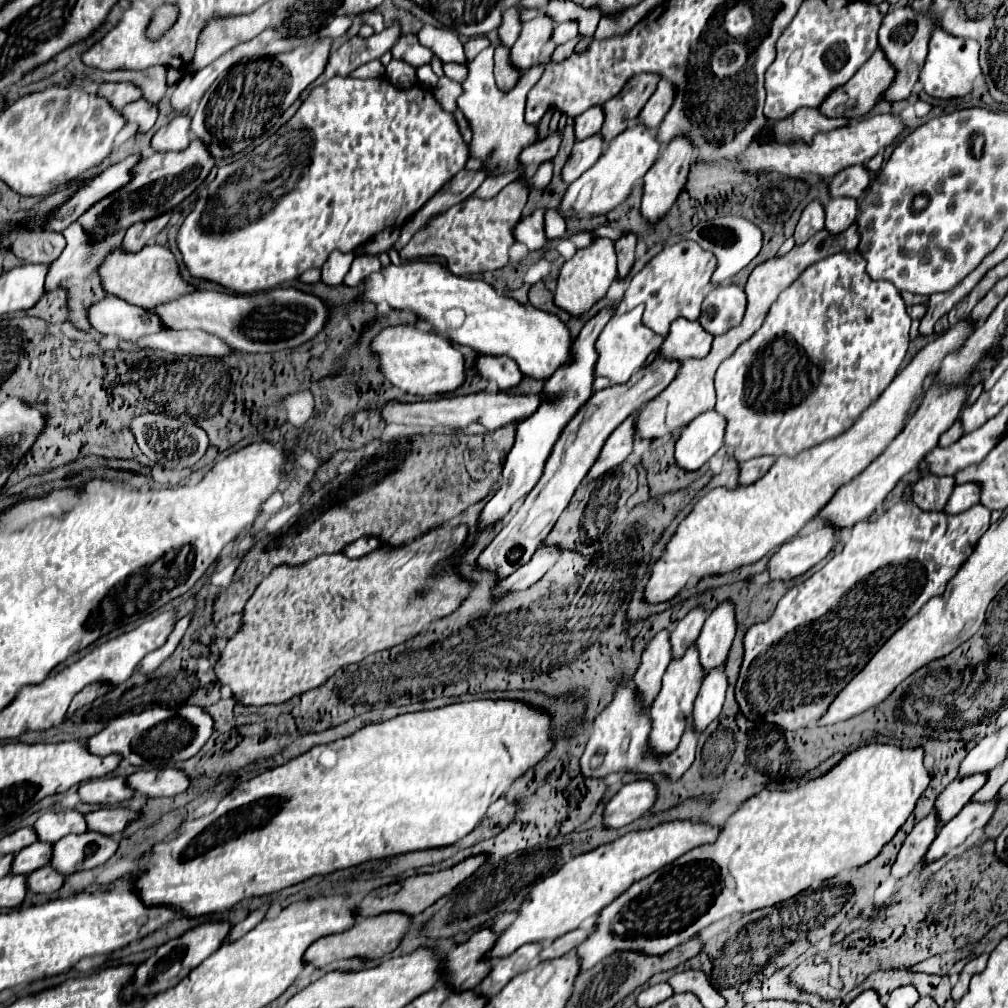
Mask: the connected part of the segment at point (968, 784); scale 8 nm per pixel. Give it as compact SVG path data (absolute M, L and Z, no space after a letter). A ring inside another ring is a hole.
M975 774L971 778L955 778L935 800L935 812L939 816L939 826L947 824L969 800L971 796L985 784L987 774Z

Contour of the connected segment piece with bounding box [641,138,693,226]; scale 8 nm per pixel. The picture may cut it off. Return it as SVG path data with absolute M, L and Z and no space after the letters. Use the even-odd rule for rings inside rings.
M675 138L671 144L663 148L663 156L649 168L649 172L643 176L643 200L641 200L641 216L647 224L657 224L663 220L663 216L669 212L669 208L675 204L677 196L681 194L685 182L687 182L687 170L689 162L693 158L693 148L689 140Z

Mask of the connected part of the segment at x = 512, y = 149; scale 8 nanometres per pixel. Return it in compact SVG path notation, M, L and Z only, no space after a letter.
M489 46L481 54L477 54L477 58L467 64L469 66L469 76L461 84L463 94L459 96L457 106L459 106L459 110L465 114L465 118L471 124L473 140L471 140L469 150L471 150L473 158L483 162L481 172L485 176L497 178L497 176L503 176L507 172L515 172L521 166L519 164L521 150L539 140L539 124L527 124L523 114L525 114L527 92L539 80L539 76L543 74L545 66L549 64L549 60L551 60L551 56L547 56L541 64L535 64L531 70L525 70L521 74L519 82L515 84L515 88L511 88L511 92L503 92L495 84L495 76L493 76L493 46Z

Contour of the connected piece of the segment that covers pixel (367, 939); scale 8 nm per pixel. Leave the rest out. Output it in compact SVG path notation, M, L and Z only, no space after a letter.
M383 912L379 916L369 916L363 920L357 920L353 928L339 932L339 934L323 936L315 944L311 944L311 948L305 954L305 960L309 964L321 968L333 960L343 960L343 958L351 958L351 956L367 956L367 958L385 956L399 946L399 942L411 928L411 920L413 920L411 916L401 916L401 912Z

